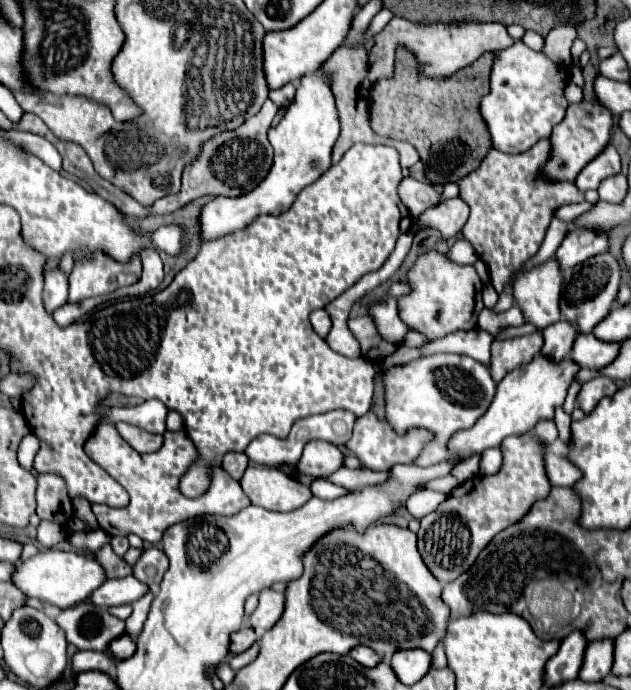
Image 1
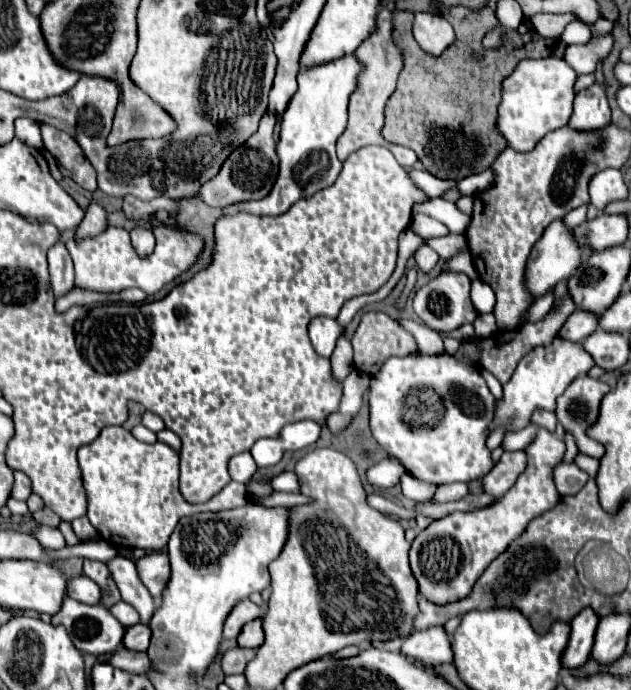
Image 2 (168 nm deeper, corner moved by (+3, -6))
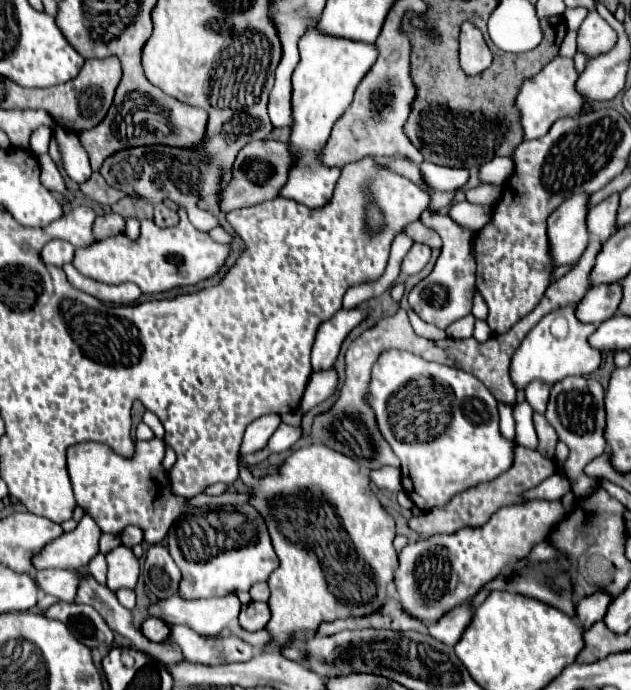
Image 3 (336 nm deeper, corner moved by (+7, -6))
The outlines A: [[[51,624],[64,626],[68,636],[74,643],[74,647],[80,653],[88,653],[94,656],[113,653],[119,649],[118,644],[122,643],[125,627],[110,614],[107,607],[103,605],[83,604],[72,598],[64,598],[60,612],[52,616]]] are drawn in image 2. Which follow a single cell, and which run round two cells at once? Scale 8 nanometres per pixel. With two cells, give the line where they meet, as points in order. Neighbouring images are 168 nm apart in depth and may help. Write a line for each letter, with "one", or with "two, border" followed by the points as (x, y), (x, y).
A: one

